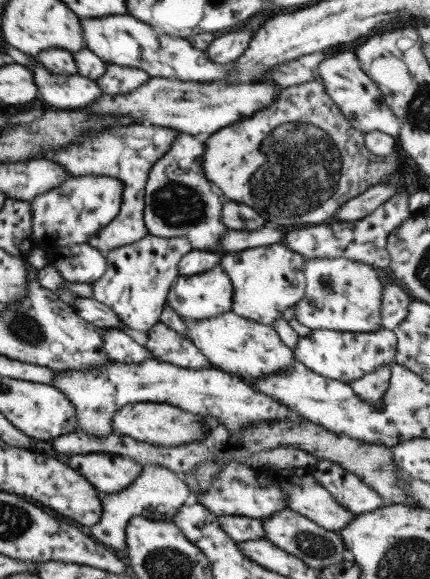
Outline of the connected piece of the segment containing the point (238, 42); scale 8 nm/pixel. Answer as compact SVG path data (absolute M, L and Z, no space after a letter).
M243 29L224 34L215 38L209 44L206 49L207 55L213 63L219 63L219 65L231 64L243 55L243 52L249 46L251 36L253 36L253 32L250 33Z

